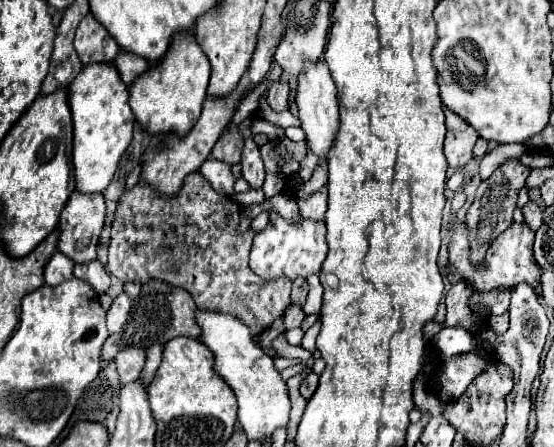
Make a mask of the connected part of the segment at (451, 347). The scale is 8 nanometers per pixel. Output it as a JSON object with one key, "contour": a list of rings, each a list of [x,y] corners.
{"contour":[[[443,328],[439,334],[433,336],[431,342],[437,346],[437,350],[443,356],[463,354],[463,352],[471,352],[477,348],[475,338],[463,328]]]}

